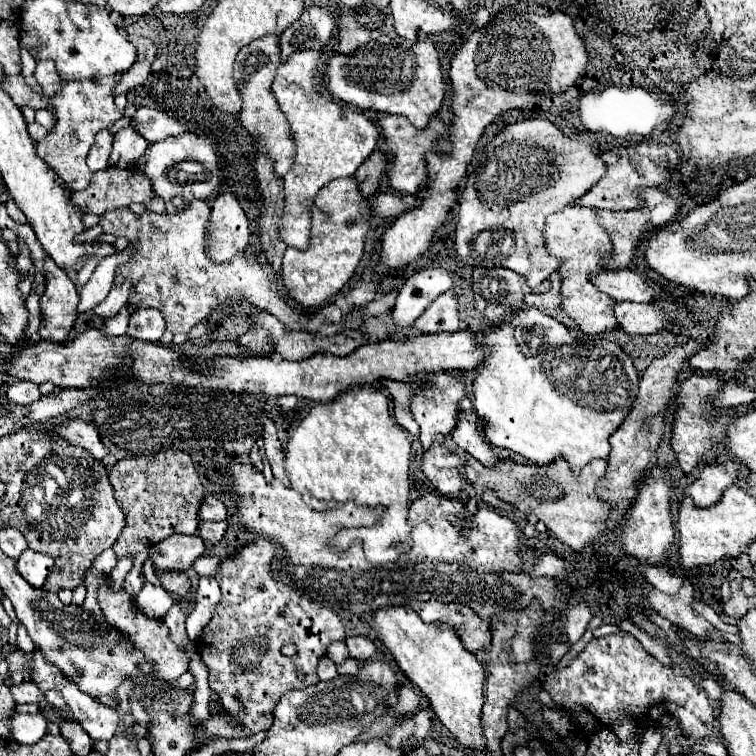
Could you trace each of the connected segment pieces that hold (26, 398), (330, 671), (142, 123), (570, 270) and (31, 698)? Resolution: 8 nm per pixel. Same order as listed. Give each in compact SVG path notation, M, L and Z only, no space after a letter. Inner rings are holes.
M16 381L14 385L8 387L8 399L12 403L18 405L26 405L26 403L34 403L38 401L42 395L38 391L38 385L30 383L30 381Z
M326 655L320 657L320 663L318 663L318 677L320 681L330 681L332 677L336 677L336 665L332 659L328 659Z
M140 107L136 111L136 115L132 117L130 125L150 143L188 133L188 127L182 121L166 115L160 109L150 109L150 107Z
M570 205L564 211L550 215L546 221L546 247L550 249L550 255L562 261L562 309L574 319L574 323L588 335L600 335L618 329L618 321L614 317L616 301L610 295L598 291L590 281L590 275L606 271L602 261L610 259L614 249L604 225L598 221L598 211L594 207Z
M36 683L12 685L12 693L14 693L16 703L42 703L44 701L44 691Z

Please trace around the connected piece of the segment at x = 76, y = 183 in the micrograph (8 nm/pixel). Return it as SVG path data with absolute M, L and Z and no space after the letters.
M114 73L108 77L98 79L80 79L80 81L62 81L60 91L54 95L38 93L34 87L30 87L22 75L16 75L14 79L6 77L6 89L10 91L10 97L16 105L26 105L32 109L52 109L56 113L56 127L52 133L48 133L42 141L36 143L38 155L58 173L58 177L72 189L84 189L90 181L90 169L86 165L86 157L90 153L90 147L94 145L94 137L98 131L112 127L118 119L122 119L122 111L114 105L114 87L120 83L122 73Z

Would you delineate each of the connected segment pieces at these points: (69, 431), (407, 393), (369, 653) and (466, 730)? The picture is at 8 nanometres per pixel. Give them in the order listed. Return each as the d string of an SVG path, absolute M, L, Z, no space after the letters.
M68 421L60 427L54 429L58 435L62 435L70 445L78 445L78 447L84 447L94 459L102 461L110 449L102 443L98 431L94 425L90 423L84 423L84 421Z
M384 381L388 391L392 393L394 399L394 417L400 427L404 427L412 437L420 435L418 423L412 419L410 411L410 397L418 391L422 391L422 385L418 383L400 383L400 381Z
M346 637L346 645L348 645L348 651L354 659L360 659L360 661L368 661L376 655L376 645L366 639L366 637Z
M408 605L378 609L370 615L368 625L392 653L402 673L430 699L432 711L444 729L448 729L460 745L484 751L486 739L480 727L480 713L484 705L486 675L478 659L464 649L458 633L448 625L436 627L422 623L418 613Z

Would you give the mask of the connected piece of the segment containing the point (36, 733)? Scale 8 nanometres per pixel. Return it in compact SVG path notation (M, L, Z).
M20 713L12 715L12 737L18 743L24 745L34 745L38 743L46 733L48 733L48 725L52 721L48 717L26 717Z

